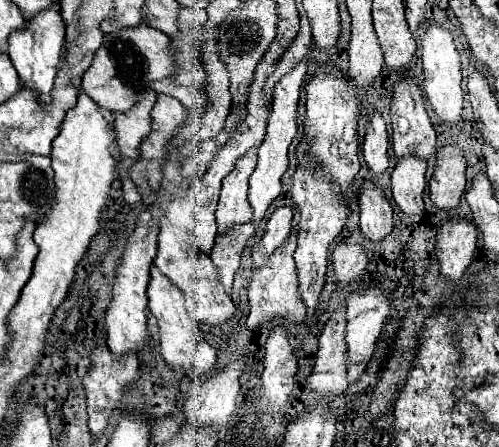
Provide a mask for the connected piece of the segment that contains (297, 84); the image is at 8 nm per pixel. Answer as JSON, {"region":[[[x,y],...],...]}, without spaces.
{"region":[[[311,50],[275,86],[272,112],[267,125],[267,136],[265,136],[265,142],[259,146],[257,168],[249,178],[249,204],[251,204],[251,210],[253,210],[253,220],[251,222],[255,226],[259,226],[259,222],[263,220],[269,204],[281,194],[281,176],[289,168],[287,152],[289,152],[289,146],[291,146],[291,142],[297,134],[297,106],[299,106],[299,96],[301,96],[303,80],[307,76],[309,62],[311,62]]]}

